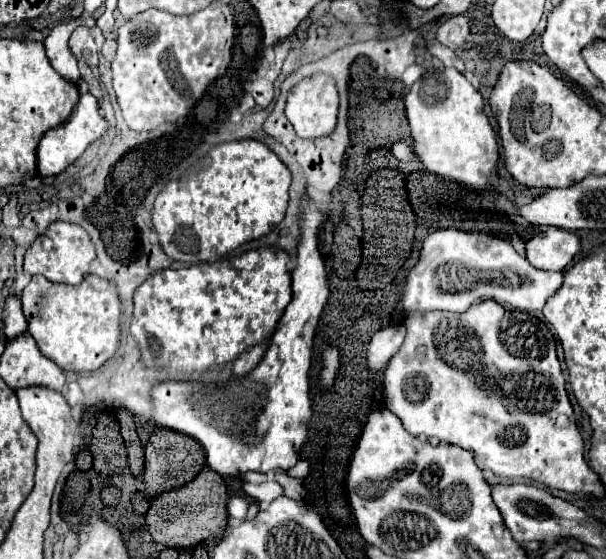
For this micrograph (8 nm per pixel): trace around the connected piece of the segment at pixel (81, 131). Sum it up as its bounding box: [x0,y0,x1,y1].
[37,93,107,177]

